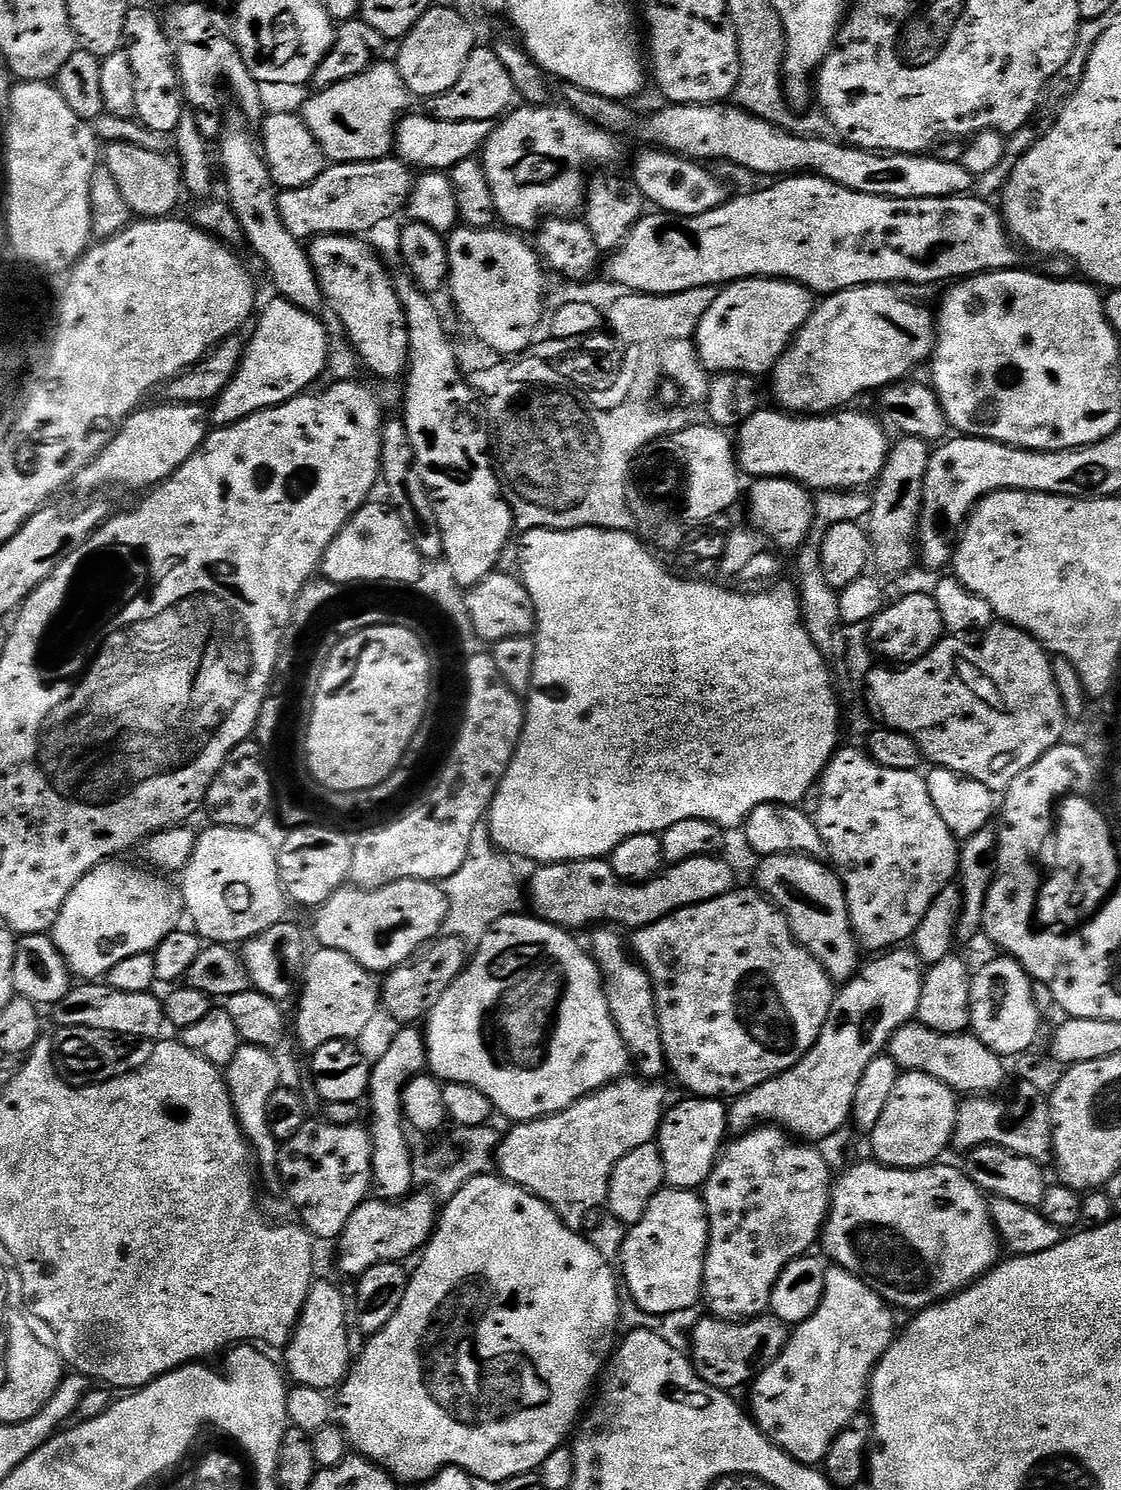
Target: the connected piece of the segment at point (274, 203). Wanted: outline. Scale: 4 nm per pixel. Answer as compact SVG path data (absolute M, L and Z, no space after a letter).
M239 115L232 116L226 120L226 127L223 129L222 135L219 137L220 143L220 160L218 156L218 164L224 167L224 180L228 183L228 193L226 199L232 205L234 214L238 218L238 222L242 222L242 230L247 247L252 247L256 251L256 256L260 260L264 260L264 264L268 267L268 272L272 275L272 284L277 288L279 295L290 301L294 306L298 306L302 310L313 314L320 314L325 311L326 301L324 293L320 290L320 283L316 277L316 271L312 265L312 259L308 257L308 248L301 241L294 238L294 234L290 234L290 230L286 230L286 226L280 217L280 205L278 203L278 189L272 182L272 175L268 169L268 163L265 162L261 149L254 141L248 137L245 121Z

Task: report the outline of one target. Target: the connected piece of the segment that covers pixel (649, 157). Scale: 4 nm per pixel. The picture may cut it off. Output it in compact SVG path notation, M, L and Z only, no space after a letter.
M645 148L634 164L632 179L642 190L645 199L657 209L669 215L694 217L708 213L712 209L720 208L730 198L723 182L716 178L705 165L697 161L680 157L675 153L654 148Z

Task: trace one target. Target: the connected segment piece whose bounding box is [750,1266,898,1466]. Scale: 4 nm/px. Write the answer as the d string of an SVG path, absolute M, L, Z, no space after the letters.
M829 1267L826 1274L826 1290L822 1294L822 1302L818 1306L818 1310L814 1310L814 1314L810 1314L810 1318L806 1318L806 1322L795 1325L791 1329L788 1342L782 1354L775 1360L765 1372L760 1373L750 1385L752 1391L752 1408L750 1407L750 1415L756 1421L756 1425L760 1427L765 1436L772 1443L777 1444L785 1452L787 1456L792 1456L800 1464L810 1464L813 1466L823 1465L825 1458L828 1456L830 1446L834 1446L834 1438L838 1438L838 1434L842 1434L847 1428L852 1426L852 1421L861 1415L863 1406L870 1396L870 1385L872 1382L872 1372L875 1370L880 1359L888 1352L888 1347L892 1345L892 1341L898 1335L898 1327L896 1328L896 1320L892 1317L893 1309L888 1301L883 1300L877 1292L865 1280L859 1280L853 1272L848 1272L845 1268Z

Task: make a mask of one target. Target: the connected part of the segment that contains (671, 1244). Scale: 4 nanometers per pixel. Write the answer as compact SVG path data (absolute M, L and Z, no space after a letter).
M661 1188L659 1194L646 1206L642 1222L628 1228L628 1236L620 1251L618 1261L622 1273L622 1284L632 1295L635 1307L647 1316L667 1318L671 1312L684 1312L697 1303L704 1295L704 1267L708 1257L708 1215L703 1199L695 1191L686 1188Z

